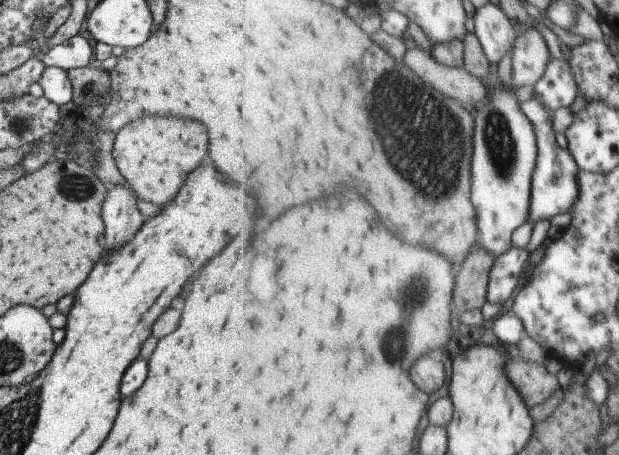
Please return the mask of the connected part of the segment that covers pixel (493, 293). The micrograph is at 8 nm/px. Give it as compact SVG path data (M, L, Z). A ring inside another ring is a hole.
M510 248L495 261L489 277L487 301L506 306L514 300L514 293L520 287L522 275L529 265L531 251Z

